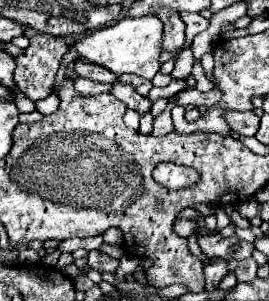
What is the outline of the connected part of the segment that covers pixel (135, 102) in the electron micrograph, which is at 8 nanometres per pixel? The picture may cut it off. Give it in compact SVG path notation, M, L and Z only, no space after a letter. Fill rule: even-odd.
M117 79L115 83L111 83L111 95L115 95L115 97L117 97L119 101L123 101L129 109L135 109L135 111L139 111L139 113L145 113L145 111L151 109L151 99L139 95L139 93L131 87L131 83L123 83L123 81Z

